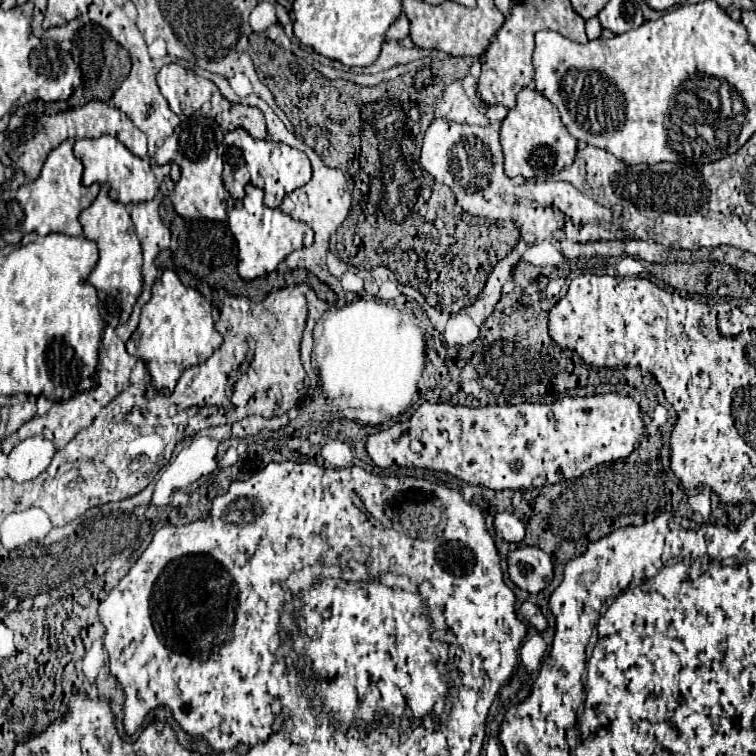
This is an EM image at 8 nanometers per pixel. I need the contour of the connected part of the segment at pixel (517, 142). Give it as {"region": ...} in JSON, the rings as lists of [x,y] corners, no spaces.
{"region":[[[530,86],[518,92],[516,106],[504,118],[500,142],[504,150],[504,170],[510,178],[550,178],[550,174],[560,172],[574,162],[578,144],[578,140],[564,128],[556,106]]]}

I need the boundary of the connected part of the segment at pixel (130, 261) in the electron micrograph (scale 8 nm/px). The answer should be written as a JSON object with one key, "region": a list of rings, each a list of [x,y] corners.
{"region":[[[102,184],[98,198],[86,210],[80,212],[80,224],[84,228],[84,236],[88,240],[94,240],[100,252],[100,258],[88,282],[98,290],[100,314],[104,322],[108,326],[118,326],[130,318],[132,306],[142,290],[142,274],[140,274],[142,246],[136,236],[136,228],[134,228],[128,208],[122,202],[112,200],[108,192],[110,192],[110,186]]]}

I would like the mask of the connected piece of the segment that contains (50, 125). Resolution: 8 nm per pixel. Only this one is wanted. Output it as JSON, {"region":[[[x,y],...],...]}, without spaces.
{"region":[[[92,100],[92,102],[88,102],[80,108],[72,108],[72,110],[66,110],[66,112],[52,114],[52,116],[40,116],[34,122],[30,118],[22,120],[20,114],[12,114],[10,124],[8,124],[4,134],[6,134],[6,150],[10,152],[16,166],[22,168],[24,174],[30,180],[36,180],[40,176],[40,170],[42,170],[42,164],[44,164],[46,156],[56,146],[60,146],[66,138],[70,138],[70,136],[74,136],[74,138],[98,138],[102,134],[120,136],[122,132],[124,132],[124,146],[132,154],[144,158],[146,156],[146,136],[144,136],[144,132],[140,128],[136,128],[124,112],[120,112],[118,108],[114,108],[106,102],[100,102],[100,100]]]}

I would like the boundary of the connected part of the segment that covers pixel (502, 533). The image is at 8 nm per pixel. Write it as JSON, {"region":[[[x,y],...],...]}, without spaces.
{"region":[[[500,512],[496,514],[496,534],[500,538],[504,538],[506,542],[514,542],[514,544],[522,544],[524,536],[526,536],[526,526],[522,520],[518,520],[514,514],[508,512]]]}

